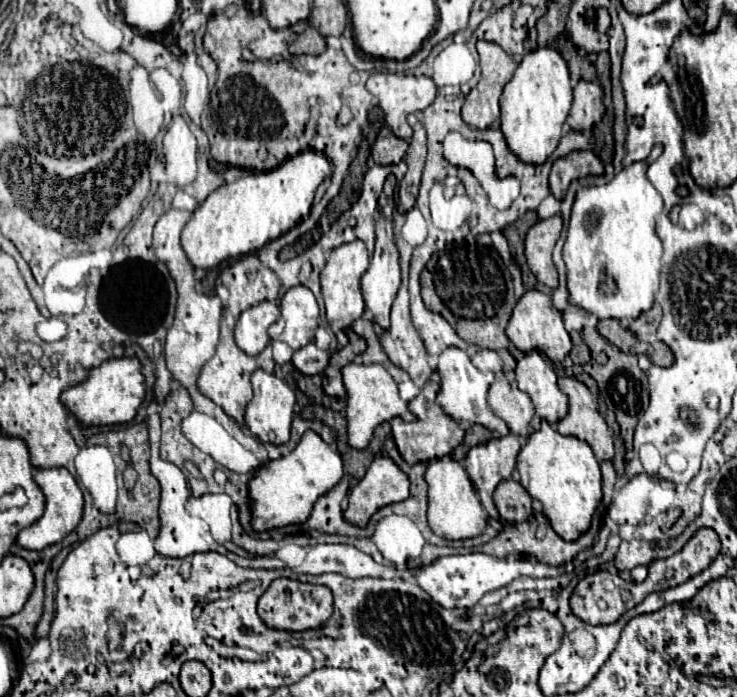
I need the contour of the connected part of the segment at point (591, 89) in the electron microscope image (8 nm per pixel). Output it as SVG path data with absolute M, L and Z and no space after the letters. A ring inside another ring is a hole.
M579 80L573 88L573 106L567 116L567 124L579 132L593 128L603 116L601 96L603 92L597 82Z

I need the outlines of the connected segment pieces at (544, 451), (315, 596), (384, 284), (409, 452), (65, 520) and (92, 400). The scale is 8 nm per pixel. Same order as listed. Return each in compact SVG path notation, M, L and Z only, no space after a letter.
M541 420L541 428L527 438L527 444L517 456L517 472L523 488L531 494L531 498L537 498L543 504L543 514L563 540L577 540L577 536L589 528L591 516L603 494L599 462L587 442L563 436Z
M277 578L271 582L271 586L265 590L265 594L259 598L257 612L265 624L277 630L289 630L289 632L301 632L309 628L319 628L325 624L333 612L333 594L327 586L315 586L315 584L303 584L289 578Z
M389 174L385 184L383 184L383 192L379 196L379 204L377 204L377 212L375 212L375 234L377 234L377 238L375 238L375 252L373 252L373 258L371 258L371 264L369 264L367 272L361 276L361 292L363 292L365 304L373 312L375 322L381 328L389 326L389 310L391 310L391 304L395 300L397 288L401 284L399 252L397 252L397 246L395 246L395 240L393 240L393 226L391 226L393 208L395 208L393 206L393 188L395 188L395 184L397 184L395 176Z
M427 382L419 396L415 396L409 402L409 410L411 414L415 414L415 422L403 422L401 418L393 418L391 420L391 430L393 430L393 438L395 444L401 452L401 456L405 458L407 464L417 464L417 462L427 462L433 458L441 458L445 454L451 454L461 442L465 432L459 428L459 424L449 418L437 404L435 404L435 396L439 392L439 384L437 382Z
M67 468L37 470L35 482L43 490L47 504L45 504L45 514L37 522L33 522L29 528L21 530L17 536L17 544L27 550L43 550L51 544L61 542L69 532L73 532L77 528L77 524L81 522L81 516L83 516L83 492Z
M109 358L99 368L93 368L85 382L67 388L61 400L69 404L71 414L75 414L85 426L123 424L135 418L141 402L145 400L145 392L145 376L137 358Z

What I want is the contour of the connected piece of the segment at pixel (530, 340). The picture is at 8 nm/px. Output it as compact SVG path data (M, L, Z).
M527 290L519 302L513 308L511 320L507 324L507 336L509 340L521 350L521 352L543 352L551 362L563 362L565 356L571 352L571 338L567 330L563 328L561 314L553 310L551 298L539 290Z

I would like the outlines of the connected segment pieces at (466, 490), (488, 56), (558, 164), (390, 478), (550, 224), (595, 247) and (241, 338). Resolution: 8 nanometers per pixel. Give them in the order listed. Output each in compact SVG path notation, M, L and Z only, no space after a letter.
M446 456L429 464L425 472L425 480L429 484L429 526L431 530L447 540L463 540L481 534L487 526L487 512L481 508L479 496L473 492L473 484L465 472L465 468L452 457Z
M479 40L477 42L477 52L479 52L481 78L479 78L477 86L467 94L465 104L461 108L461 116L463 116L463 120L469 126L475 126L479 130L485 130L485 128L489 128L499 118L499 96L503 92L503 86L513 78L513 72L517 68L517 62L499 44L493 44L493 42L487 42L487 40Z
M575 150L553 162L549 174L549 188L557 200L563 200L571 180L587 174L603 174L603 164L591 150Z
M375 456L367 474L349 494L349 508L343 512L345 520L355 526L365 526L367 520L385 504L401 502L409 496L407 474L389 458Z
M551 216L533 224L525 236L525 258L539 282L549 288L557 286L557 270L551 260L551 250L561 232L561 216Z
M655 144L645 160L623 168L603 186L581 188L575 196L563 246L569 302L595 314L599 320L639 318L653 306L663 256L655 220L663 210L663 198L645 172L649 162L661 152L663 144Z
M265 300L247 308L237 320L237 328L235 328L237 346L249 356L259 354L269 344L267 328L277 318L279 318L279 308L275 302Z

